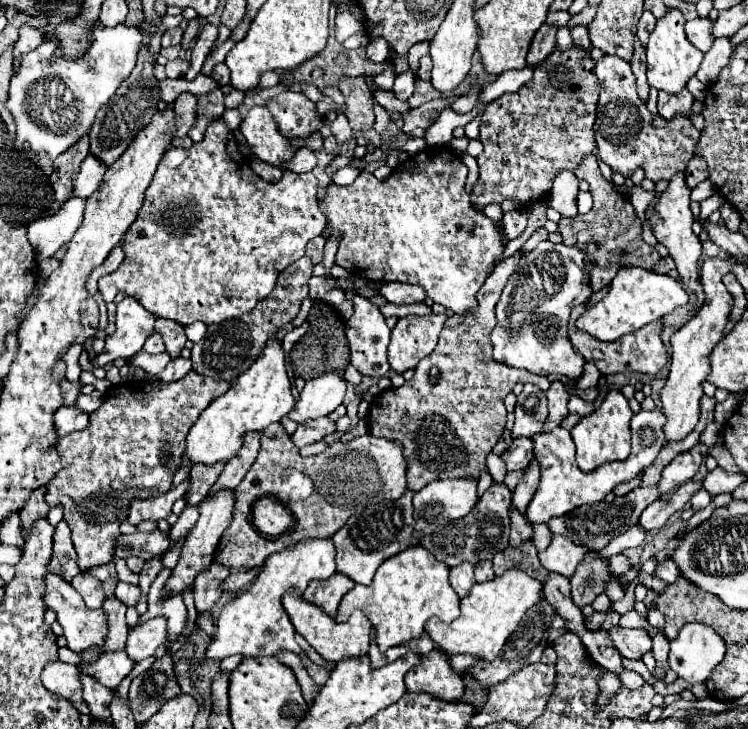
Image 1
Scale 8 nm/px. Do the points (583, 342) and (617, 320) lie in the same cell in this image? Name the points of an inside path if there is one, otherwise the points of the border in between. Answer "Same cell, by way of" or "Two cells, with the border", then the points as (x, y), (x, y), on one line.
Two cells, with the border (579, 317), (576, 322), (577, 329), (589, 333), (589, 335), (602, 342), (618, 341), (621, 337), (634, 333), (645, 325), (657, 321)

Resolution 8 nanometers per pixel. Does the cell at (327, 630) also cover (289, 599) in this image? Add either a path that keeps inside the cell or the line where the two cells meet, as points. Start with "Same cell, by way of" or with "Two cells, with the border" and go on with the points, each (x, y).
Same cell, by way of (316, 616)

